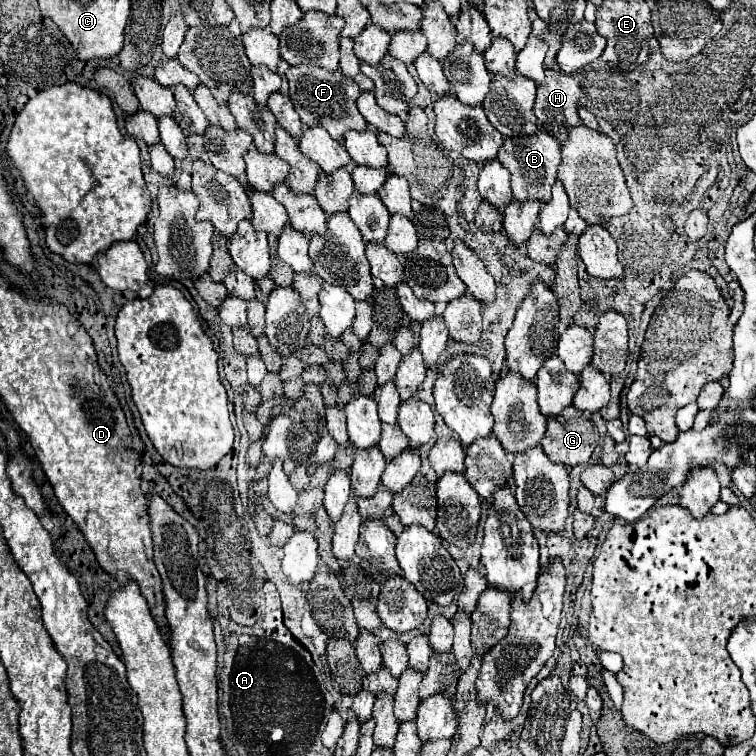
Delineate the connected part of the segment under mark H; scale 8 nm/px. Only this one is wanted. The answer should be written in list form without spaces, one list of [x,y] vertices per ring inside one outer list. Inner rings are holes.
[[[550,68],[544,72],[544,82],[536,88],[534,114],[538,118],[538,126],[552,134],[558,142],[564,142],[568,138],[568,130],[580,124],[576,110],[582,90],[570,74]]]

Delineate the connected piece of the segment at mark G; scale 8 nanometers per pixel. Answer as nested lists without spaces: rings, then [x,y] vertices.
[[[568,406],[558,418],[548,418],[542,448],[554,462],[576,466],[588,462],[598,446],[598,430],[586,412]]]

